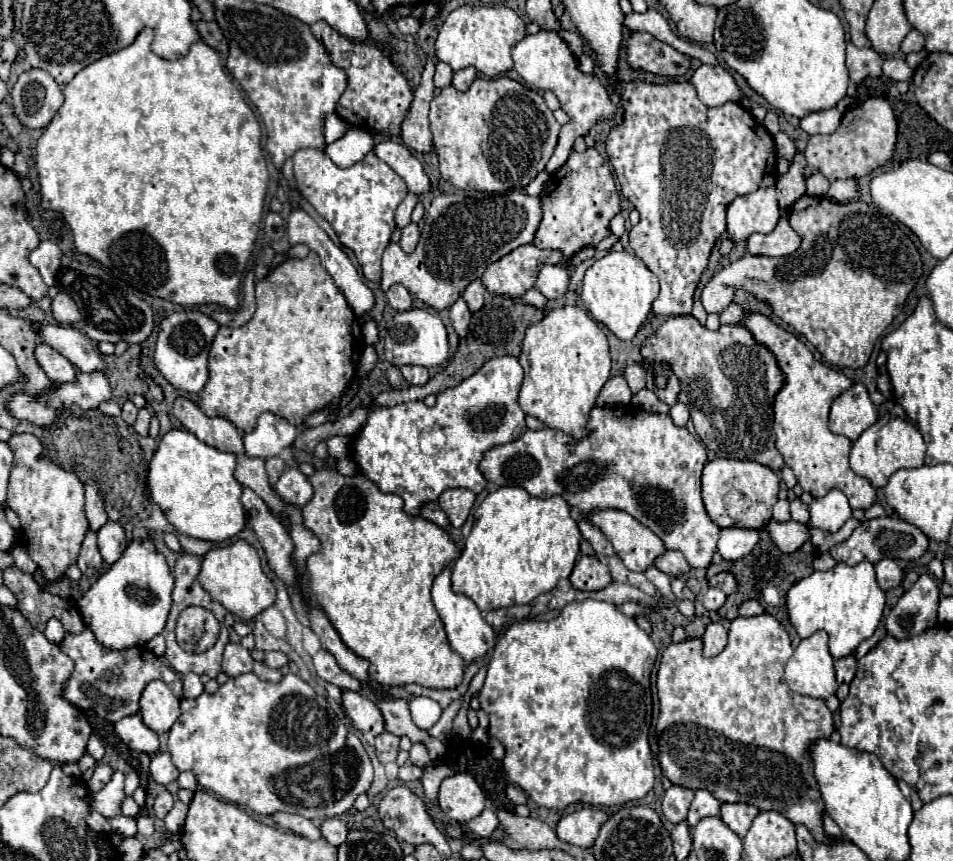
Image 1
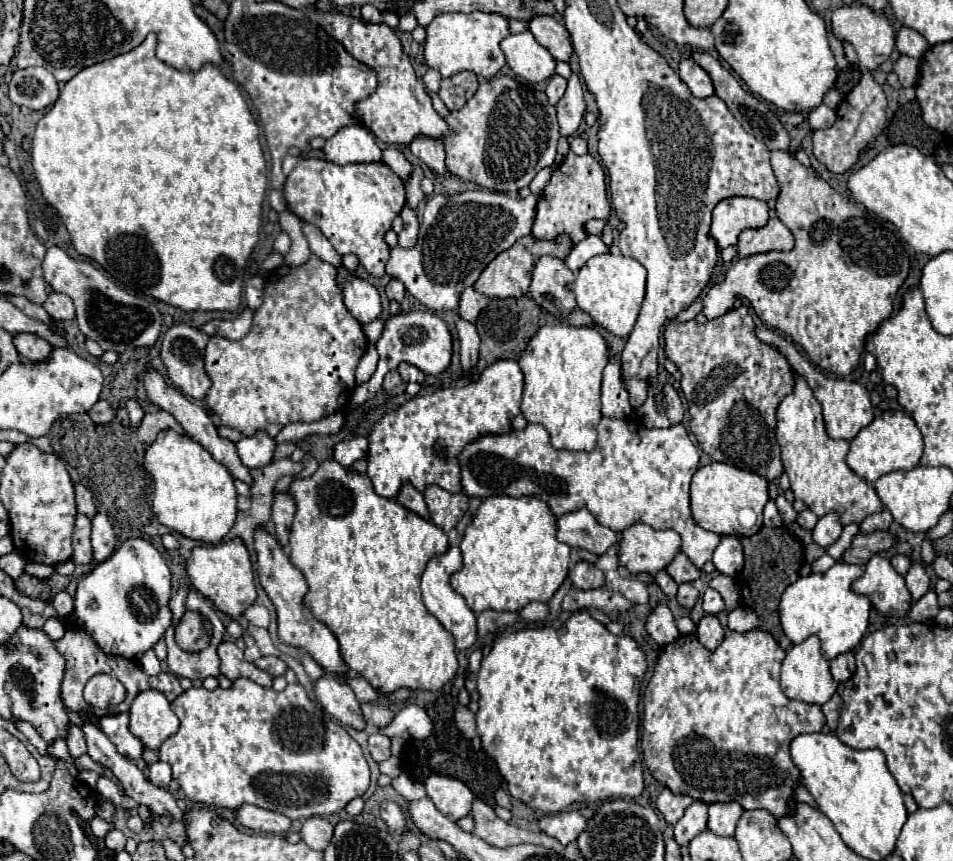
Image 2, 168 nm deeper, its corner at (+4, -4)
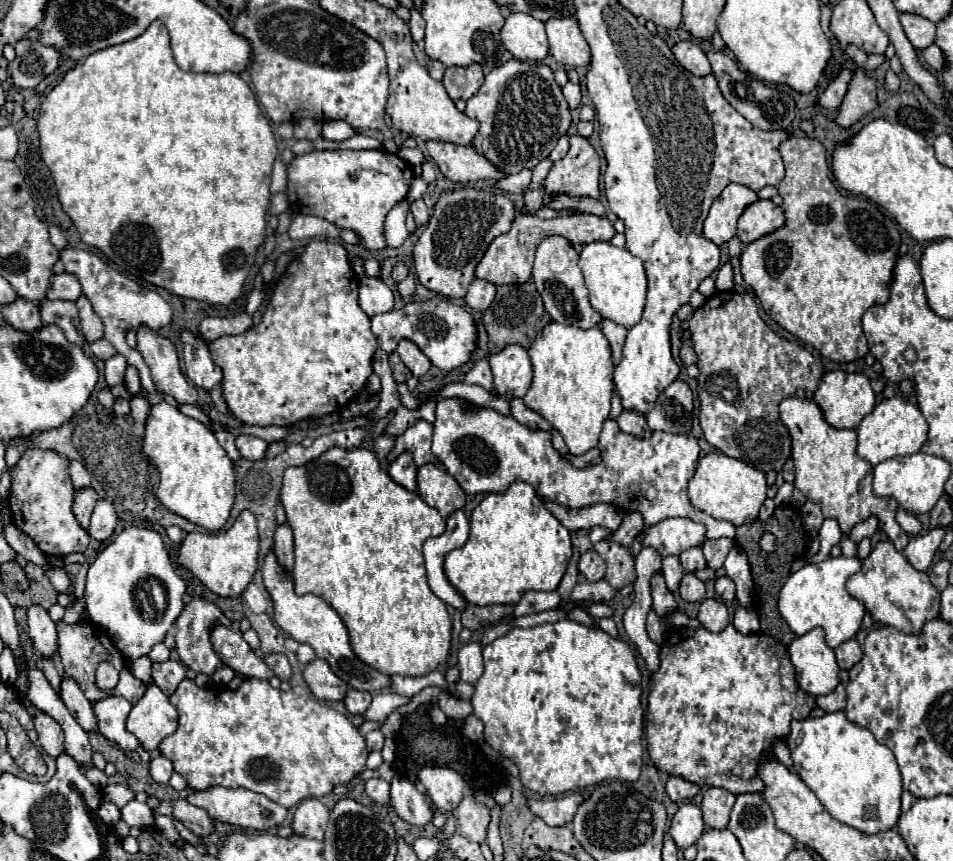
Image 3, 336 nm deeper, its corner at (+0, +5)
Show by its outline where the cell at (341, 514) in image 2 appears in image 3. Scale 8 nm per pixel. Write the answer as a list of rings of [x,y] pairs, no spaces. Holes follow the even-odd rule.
[[[330,448],[326,450],[322,456],[318,456],[316,460],[304,464],[304,466],[296,466],[296,468],[288,468],[284,472],[284,482],[282,482],[282,492],[280,492],[280,502],[284,506],[288,524],[292,528],[294,534],[294,570],[292,570],[292,580],[294,580],[294,590],[296,594],[316,594],[322,600],[326,600],[342,618],[342,622],[348,628],[350,634],[350,644],[352,650],[356,652],[356,656],[366,662],[368,666],[376,668],[382,674],[402,674],[402,676],[424,676],[432,670],[436,670],[436,666],[440,662],[444,662],[448,658],[450,652],[450,634],[452,634],[452,620],[450,614],[446,610],[446,604],[434,596],[434,592],[428,586],[426,580],[426,568],[424,568],[424,558],[422,558],[422,544],[426,538],[432,536],[440,536],[440,532],[444,532],[446,528],[446,520],[436,512],[436,508],[430,508],[428,504],[424,504],[424,500],[420,500],[418,492],[410,492],[404,486],[396,484],[388,472],[382,468],[382,464],[378,462],[376,454],[366,450],[366,448],[352,448],[352,450],[344,450],[344,448]]]

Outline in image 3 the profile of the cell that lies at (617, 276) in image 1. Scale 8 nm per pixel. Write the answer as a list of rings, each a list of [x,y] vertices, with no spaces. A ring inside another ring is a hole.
[[[590,242],[582,248],[578,266],[590,290],[590,304],[602,318],[622,324],[624,328],[632,328],[640,322],[646,302],[646,274],[640,258],[632,256],[626,248],[612,246],[612,242]]]

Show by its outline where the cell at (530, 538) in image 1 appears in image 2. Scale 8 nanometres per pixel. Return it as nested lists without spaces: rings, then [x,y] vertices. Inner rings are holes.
[[[496,495],[486,497],[476,511],[476,517],[466,527],[460,551],[462,571],[454,573],[450,583],[452,589],[464,597],[466,605],[478,615],[486,609],[494,611],[520,611],[530,601],[548,601],[568,575],[570,547],[556,539],[556,515],[552,509],[536,497],[508,497]]]

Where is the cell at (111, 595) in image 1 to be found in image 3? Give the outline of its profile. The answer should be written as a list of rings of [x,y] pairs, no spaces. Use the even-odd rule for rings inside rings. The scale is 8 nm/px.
[[[126,528],[120,532],[90,564],[88,574],[86,574],[86,590],[84,590],[84,600],[86,600],[86,612],[90,614],[90,620],[98,624],[116,644],[120,654],[134,662],[140,656],[146,656],[154,644],[162,642],[168,628],[172,622],[180,616],[184,608],[184,592],[186,584],[178,574],[174,572],[174,566],[168,558],[168,552],[164,548],[164,542],[158,532],[150,528]]]

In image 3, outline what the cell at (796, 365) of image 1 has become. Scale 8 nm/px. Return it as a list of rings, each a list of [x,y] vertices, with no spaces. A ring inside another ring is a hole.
[[[796,396],[794,398],[786,398],[780,404],[780,420],[784,422],[784,426],[788,428],[788,432],[792,436],[792,460],[794,460],[794,468],[796,468],[794,486],[800,488],[802,494],[810,502],[818,504],[826,518],[838,520],[842,536],[846,536],[858,522],[864,522],[866,518],[874,516],[874,518],[878,518],[878,528],[890,538],[890,542],[896,546],[896,550],[902,552],[906,548],[906,544],[908,544],[908,534],[896,522],[898,502],[894,498],[878,498],[878,496],[874,496],[874,492],[872,492],[872,464],[856,454],[856,432],[854,430],[832,428],[824,420],[822,410],[818,408],[818,404],[814,400],[804,400],[804,398],[796,398]]]

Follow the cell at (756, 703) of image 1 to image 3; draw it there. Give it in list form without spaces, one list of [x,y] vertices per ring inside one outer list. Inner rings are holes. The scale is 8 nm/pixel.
[[[732,624],[714,634],[706,628],[674,628],[660,650],[660,670],[650,680],[646,742],[650,760],[658,770],[684,776],[698,786],[718,786],[732,794],[762,792],[764,782],[756,774],[762,752],[770,752],[774,738],[786,738],[790,722],[808,718],[816,708],[814,696],[800,690],[796,670],[786,646],[766,634],[740,634]]]

